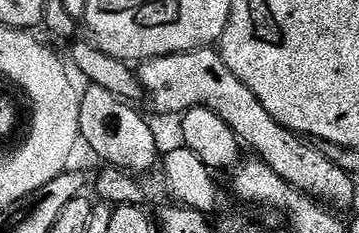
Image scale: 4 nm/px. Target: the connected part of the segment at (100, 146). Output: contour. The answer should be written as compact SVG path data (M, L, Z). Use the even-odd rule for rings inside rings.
M88 84L79 98L79 136L108 166L125 169L136 175L156 168L161 148L155 142L151 125L138 113L134 104L123 101L105 87Z

